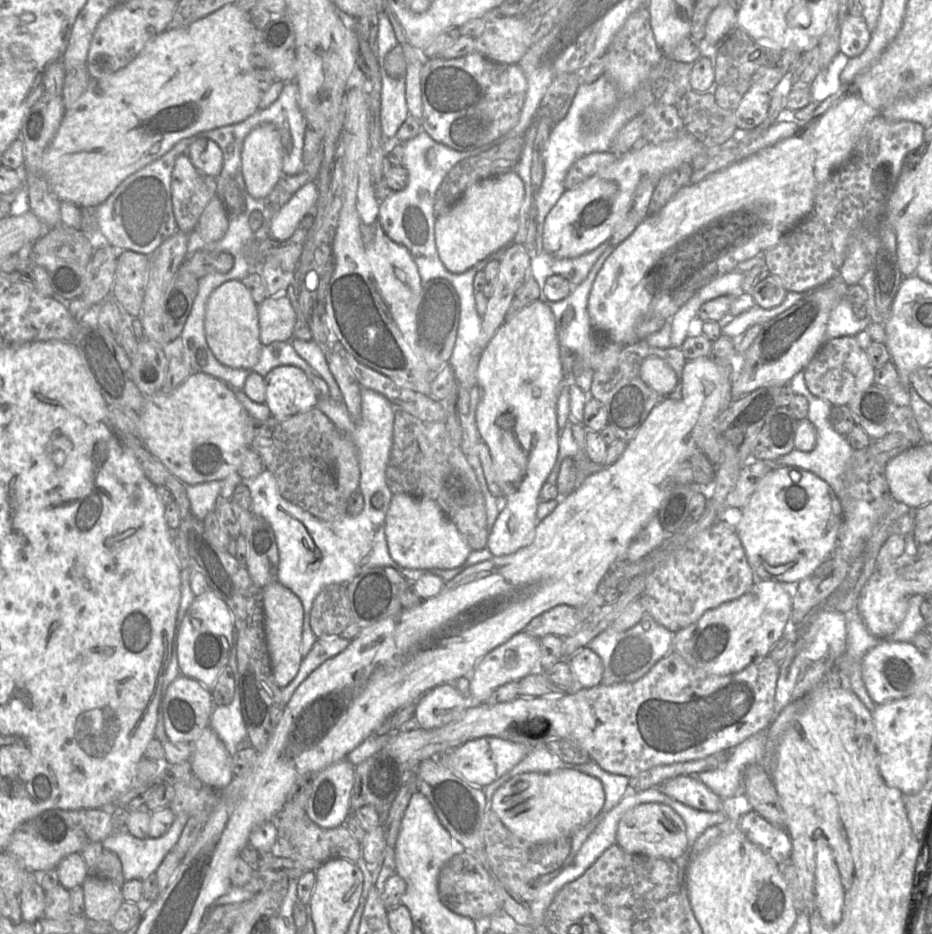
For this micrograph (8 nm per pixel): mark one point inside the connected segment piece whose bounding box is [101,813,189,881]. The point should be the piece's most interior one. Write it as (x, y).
(140, 857)

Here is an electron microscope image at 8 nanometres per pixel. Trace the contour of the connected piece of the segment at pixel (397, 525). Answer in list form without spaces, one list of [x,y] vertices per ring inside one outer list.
[[[393,494],[386,513],[385,535],[392,559],[410,569],[454,569],[461,566],[472,551],[442,508],[425,497]]]

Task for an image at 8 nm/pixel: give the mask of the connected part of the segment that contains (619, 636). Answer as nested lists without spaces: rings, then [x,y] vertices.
[[[645,613],[636,625],[626,631],[616,632],[608,628],[597,635],[587,647],[601,658],[603,664],[601,684],[609,686],[634,682],[644,676],[659,660],[670,653],[673,634]]]

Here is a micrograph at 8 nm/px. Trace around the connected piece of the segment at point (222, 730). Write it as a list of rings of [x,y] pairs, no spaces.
[[[237,686],[229,704],[215,705],[210,726],[230,751],[236,750],[247,741],[247,728],[242,716]]]

